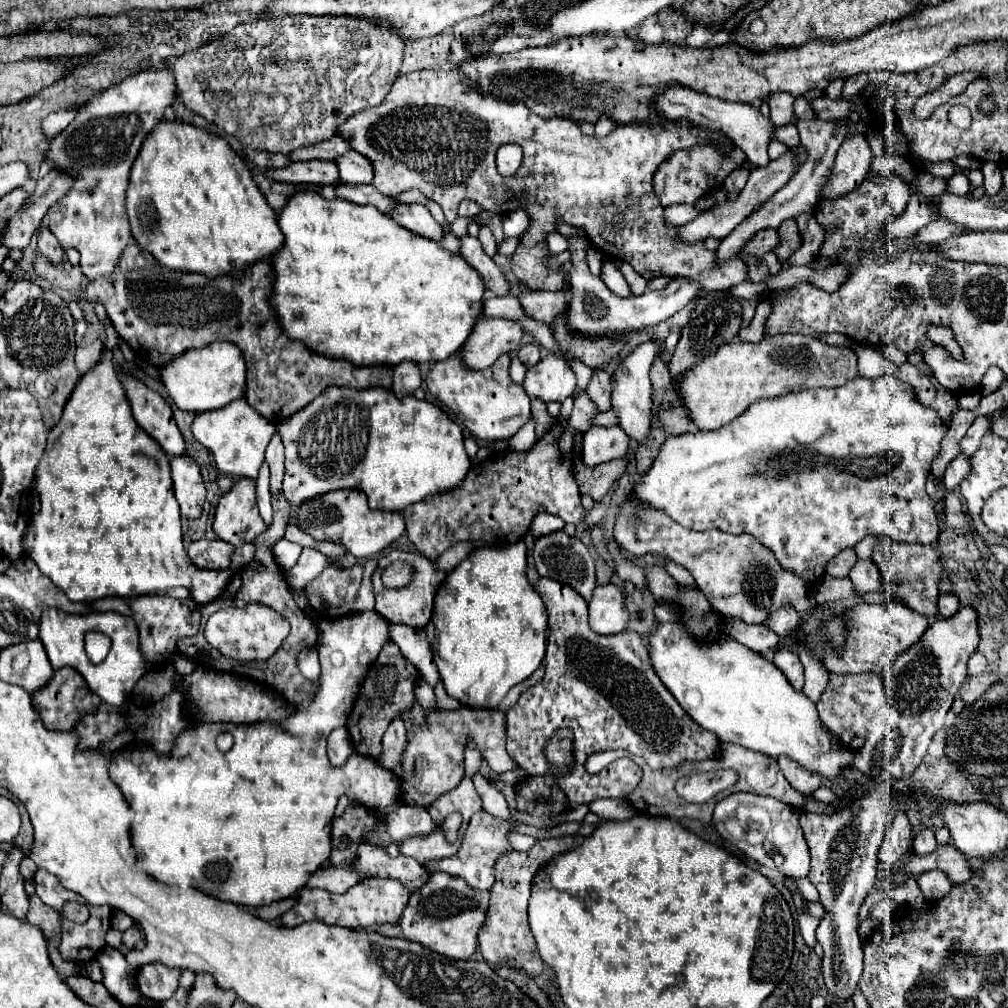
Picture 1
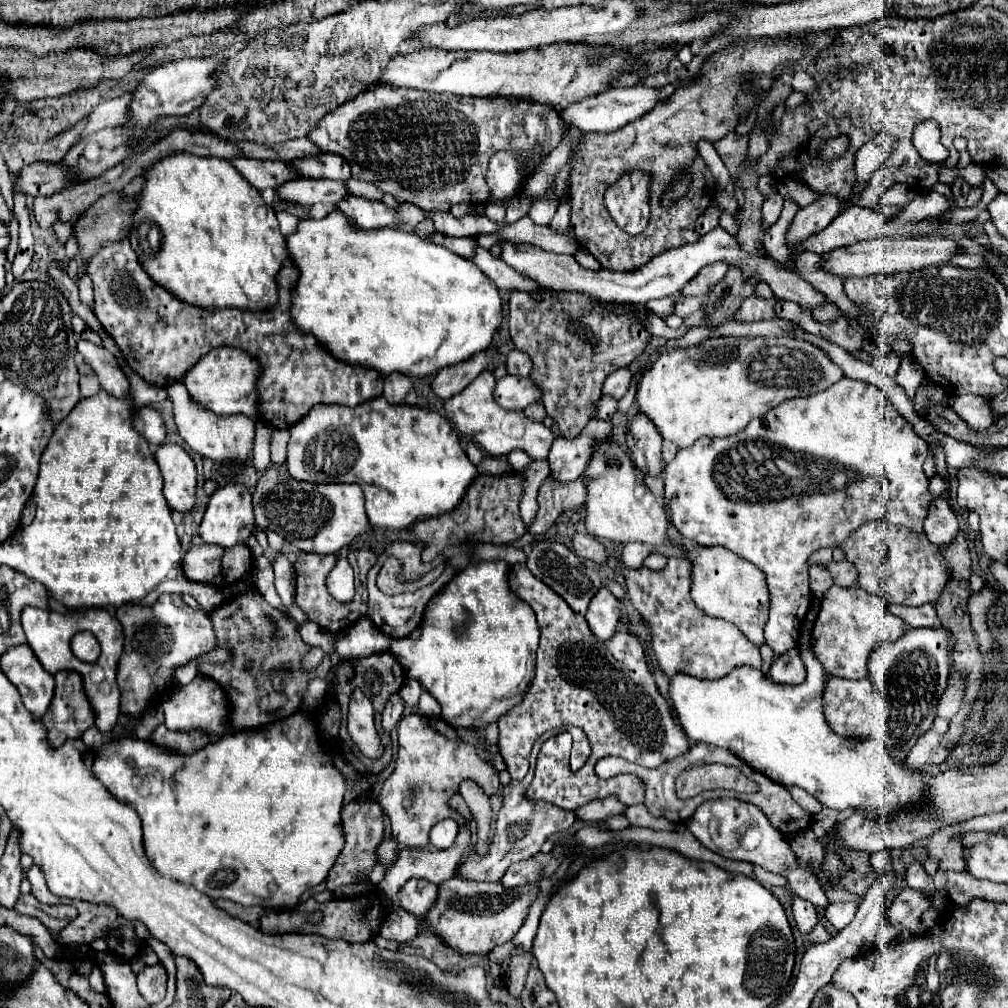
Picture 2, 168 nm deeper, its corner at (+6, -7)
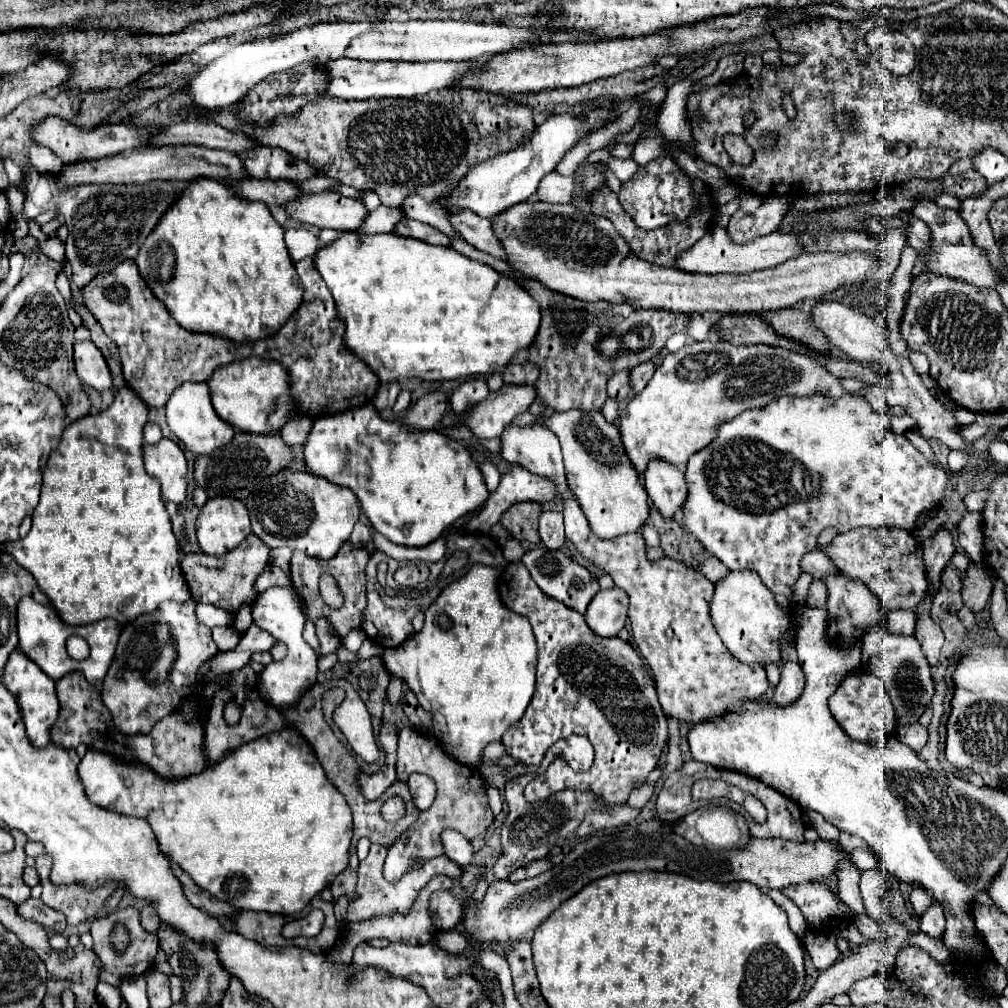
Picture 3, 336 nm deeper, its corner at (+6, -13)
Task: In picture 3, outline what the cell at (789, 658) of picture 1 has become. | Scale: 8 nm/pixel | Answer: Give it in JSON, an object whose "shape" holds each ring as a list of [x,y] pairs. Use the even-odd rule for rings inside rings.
{"shape":[[[786,660],[782,666],[780,684],[774,690],[774,704],[788,706],[794,700],[798,700],[802,690],[804,690],[804,672],[800,664],[794,660]]]}

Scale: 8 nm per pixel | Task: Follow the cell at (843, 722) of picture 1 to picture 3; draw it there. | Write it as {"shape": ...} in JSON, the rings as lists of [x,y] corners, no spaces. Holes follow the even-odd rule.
{"shape":[[[858,672],[846,676],[838,690],[830,696],[830,712],[842,730],[856,742],[880,742],[888,734],[892,734],[896,720],[894,720],[894,706],[890,704],[890,694],[878,676],[872,672]]]}

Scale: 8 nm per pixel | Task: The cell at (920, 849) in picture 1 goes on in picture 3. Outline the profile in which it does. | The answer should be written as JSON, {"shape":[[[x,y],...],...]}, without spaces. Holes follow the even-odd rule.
{"shape":[[[938,904],[930,906],[922,918],[920,918],[920,930],[930,936],[930,938],[942,938],[942,930],[944,930],[944,912]]]}

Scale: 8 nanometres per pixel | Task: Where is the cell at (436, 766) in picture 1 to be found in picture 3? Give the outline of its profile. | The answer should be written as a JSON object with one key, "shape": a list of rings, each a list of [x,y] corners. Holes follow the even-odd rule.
{"shape":[[[402,728],[400,736],[398,736],[398,762],[396,762],[396,778],[400,782],[408,782],[410,774],[426,774],[436,782],[436,798],[434,804],[420,812],[418,820],[410,826],[410,830],[402,836],[402,840],[398,840],[396,844],[392,844],[392,848],[388,850],[386,856],[386,866],[384,866],[384,878],[388,882],[396,882],[404,876],[404,872],[410,872],[418,862],[426,862],[430,858],[442,856],[444,848],[442,848],[442,832],[444,830],[456,830],[460,832],[464,838],[472,840],[476,836],[480,836],[494,820],[492,810],[488,806],[486,800],[486,782],[482,780],[480,772],[476,768],[468,768],[456,760],[452,760],[438,744],[436,738],[416,730],[416,728]]]}

